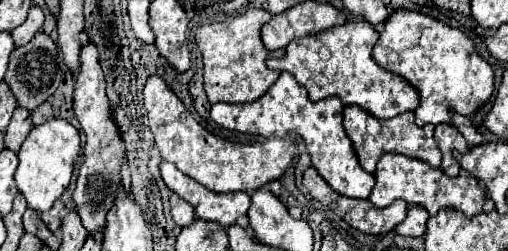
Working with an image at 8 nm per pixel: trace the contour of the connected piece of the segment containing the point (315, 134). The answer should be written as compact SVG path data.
M281 72L277 82L255 102L251 104L213 104L211 120L219 126L245 134L259 134L265 138L270 133L295 132L303 138L305 148L311 156L311 166L321 174L321 178L339 194L349 198L367 198L371 194L371 186L375 184L373 174L367 174L353 152L351 140L343 128L343 102L335 96L319 102L309 102L307 90L297 84L295 76L289 72Z

